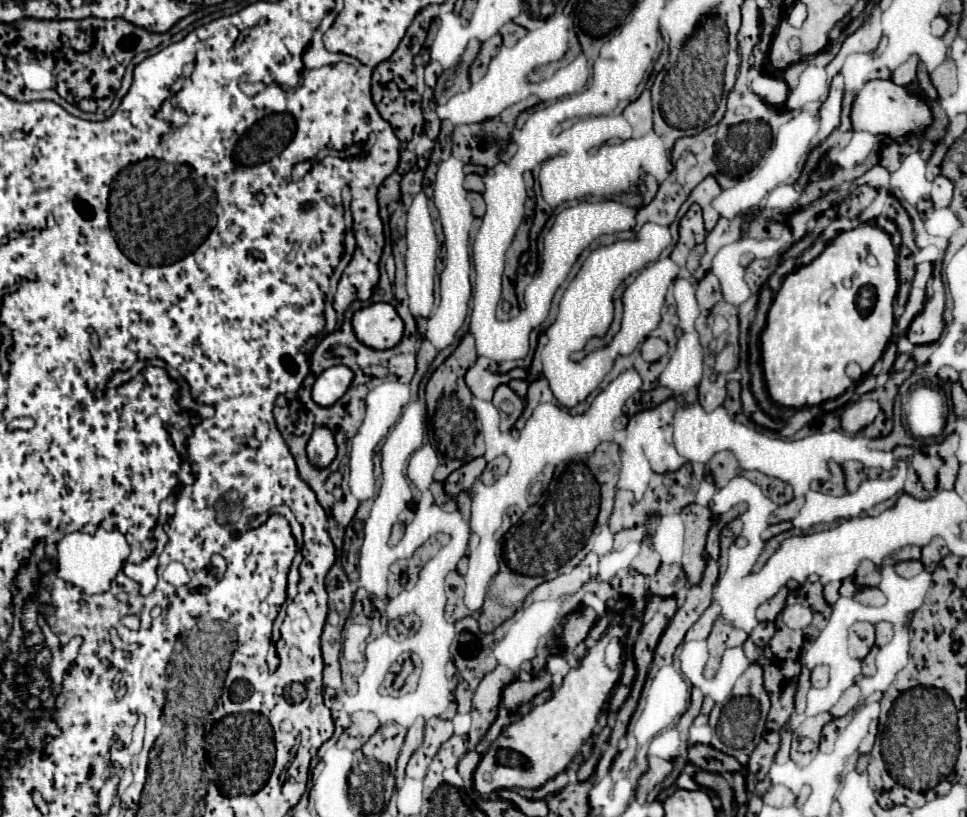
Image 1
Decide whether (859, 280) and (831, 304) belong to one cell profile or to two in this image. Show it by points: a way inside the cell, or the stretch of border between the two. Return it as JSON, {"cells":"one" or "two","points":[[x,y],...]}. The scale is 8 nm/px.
{"cells":"one","points":[[855,285]]}

